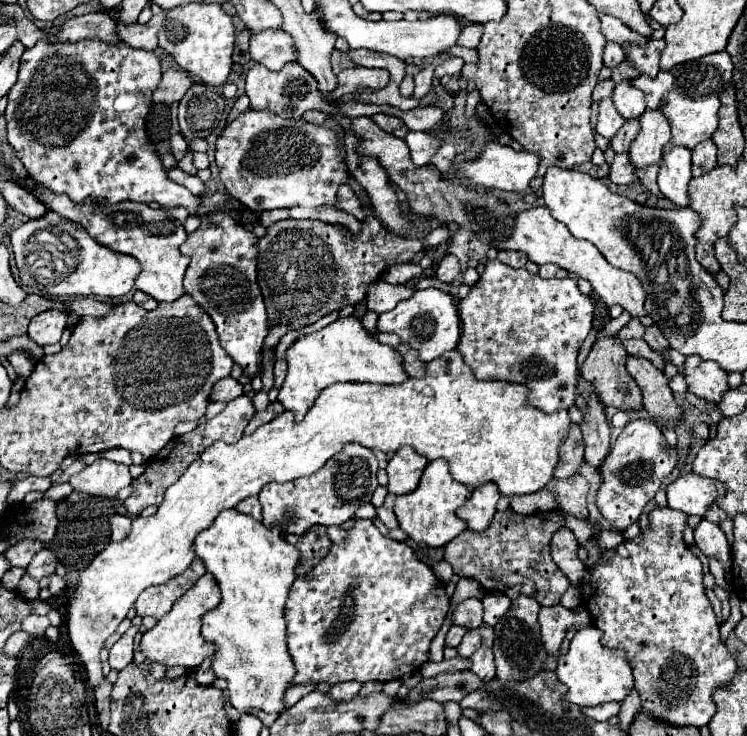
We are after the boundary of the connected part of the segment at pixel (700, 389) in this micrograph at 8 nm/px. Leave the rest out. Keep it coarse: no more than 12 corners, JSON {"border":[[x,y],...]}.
{"border":[[698,355],[682,375],[690,393],[718,403],[728,389],[726,371]]}

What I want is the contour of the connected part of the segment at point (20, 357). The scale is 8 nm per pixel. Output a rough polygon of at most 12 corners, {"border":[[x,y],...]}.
{"border":[[20,351],[8,355],[14,371],[22,377],[32,373],[34,363]]}

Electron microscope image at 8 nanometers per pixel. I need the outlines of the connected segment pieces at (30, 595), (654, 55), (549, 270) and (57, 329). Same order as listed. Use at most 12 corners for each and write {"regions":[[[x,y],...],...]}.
{"regions":[[[24,574],[17,590],[26,599],[36,599],[39,582]],[[664,41],[624,43],[626,63],[640,75],[656,77]],[[542,265],[540,277],[568,277],[568,271],[556,265]],[[46,311],[30,321],[28,337],[40,347],[60,341],[66,315]]]}

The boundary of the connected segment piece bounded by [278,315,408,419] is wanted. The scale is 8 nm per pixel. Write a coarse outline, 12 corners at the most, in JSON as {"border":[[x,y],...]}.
{"border":[[362,319],[296,339],[278,391],[302,419],[338,381],[402,383],[402,357]]}

